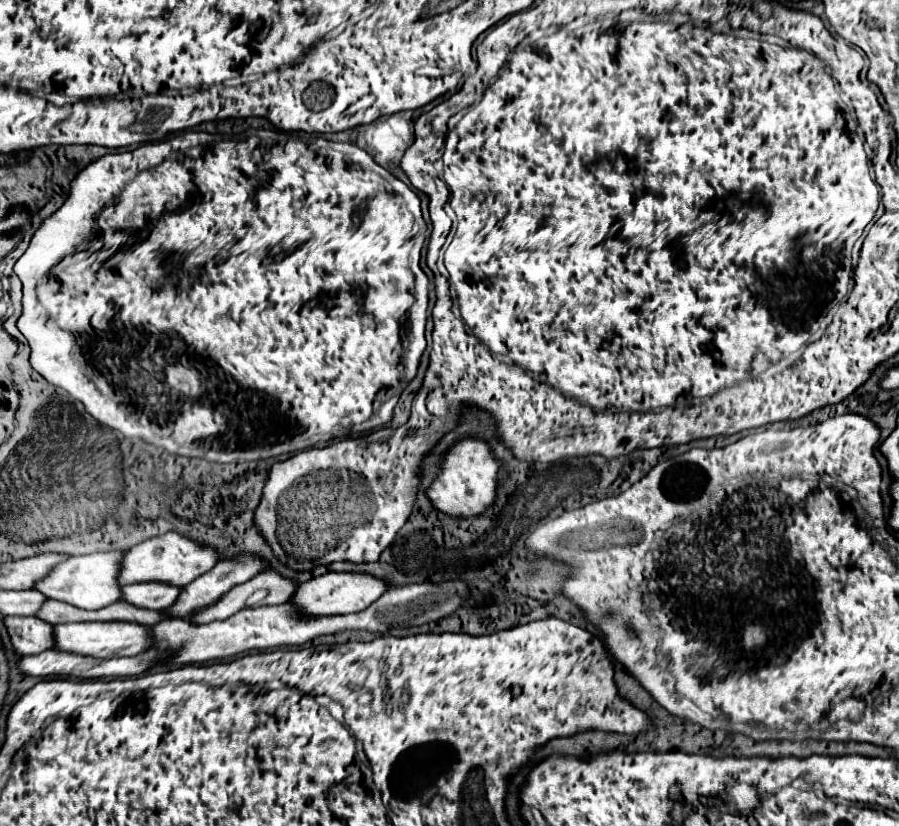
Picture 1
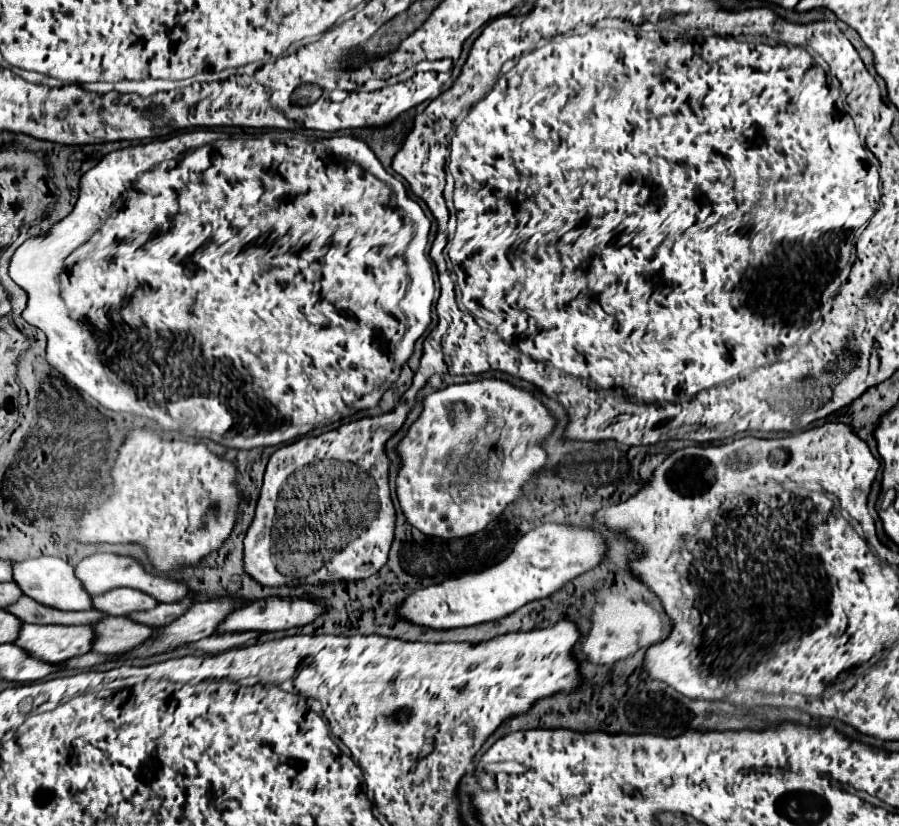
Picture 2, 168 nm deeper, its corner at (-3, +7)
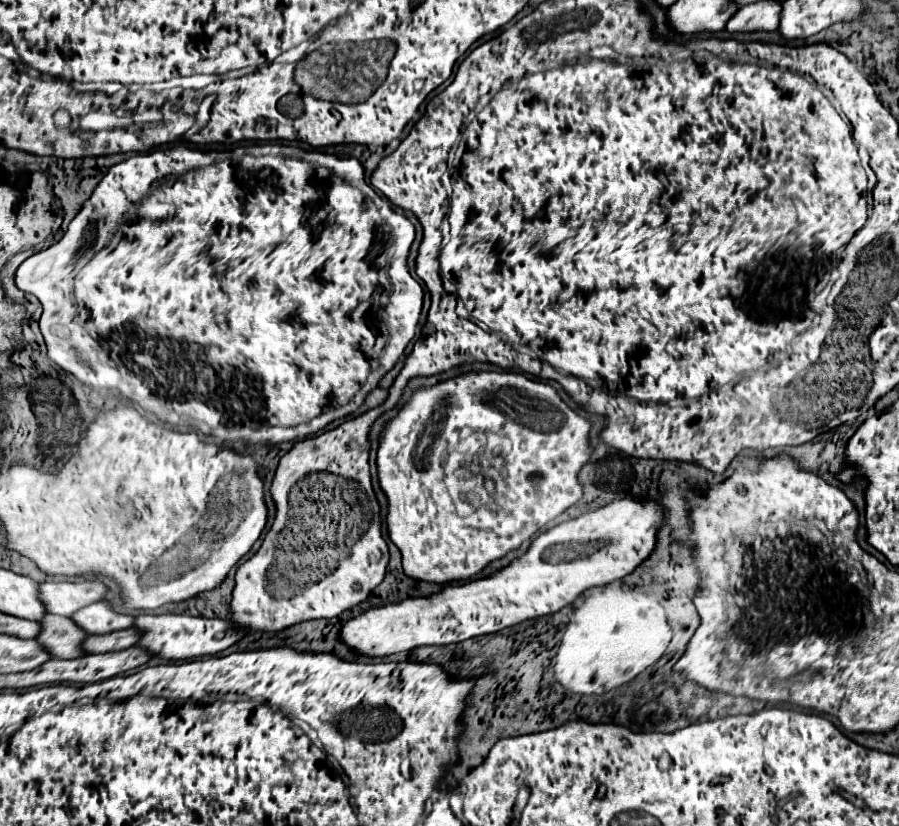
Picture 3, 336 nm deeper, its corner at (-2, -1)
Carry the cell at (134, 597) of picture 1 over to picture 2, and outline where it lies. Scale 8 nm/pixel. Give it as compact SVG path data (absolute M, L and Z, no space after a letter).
M113 588L111 592L99 594L93 598L93 608L99 608L113 616L127 616L137 610L155 608L157 600L135 588Z

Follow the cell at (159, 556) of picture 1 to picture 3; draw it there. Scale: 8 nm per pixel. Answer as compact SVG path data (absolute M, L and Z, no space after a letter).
M96 580L82 582L44 582L38 586L38 600L48 614L72 616L82 606L102 600L106 586Z

